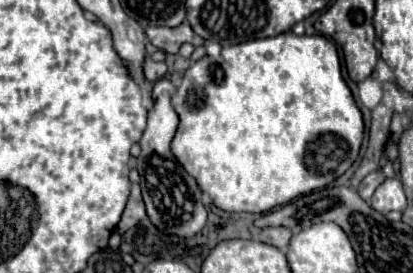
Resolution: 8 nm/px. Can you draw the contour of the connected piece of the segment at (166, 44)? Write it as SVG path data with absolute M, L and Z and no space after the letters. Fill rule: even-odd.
M183 21L179 27L145 27L145 35L157 49L165 53L177 53L183 43L191 45L203 45L203 39L199 39L191 25Z

